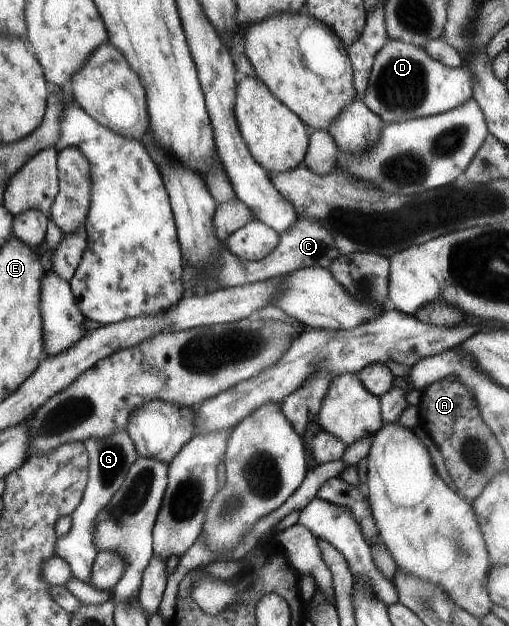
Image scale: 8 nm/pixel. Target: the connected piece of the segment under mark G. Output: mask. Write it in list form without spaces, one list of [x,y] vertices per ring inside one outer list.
[[[117,429],[104,439],[89,436],[82,441],[88,455],[88,480],[81,503],[71,514],[73,527],[69,534],[58,538],[55,557],[63,558],[73,572],[73,577],[90,583],[91,570],[100,552],[95,542],[99,514],[107,507],[114,495],[122,488],[131,466],[140,458],[135,444],[125,429]]]

